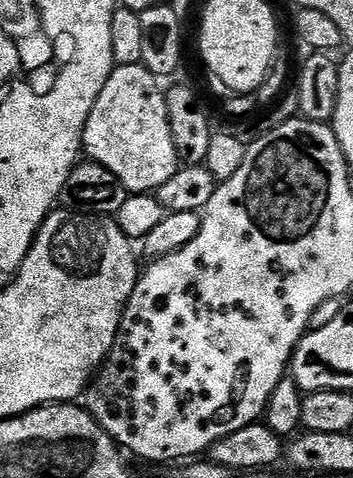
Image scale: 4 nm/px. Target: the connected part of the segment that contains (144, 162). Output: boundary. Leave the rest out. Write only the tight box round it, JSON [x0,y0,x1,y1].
[83,63,178,193]

